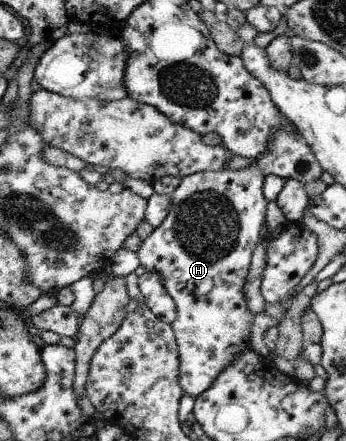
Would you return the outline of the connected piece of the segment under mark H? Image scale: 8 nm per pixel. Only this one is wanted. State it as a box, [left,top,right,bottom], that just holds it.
[135,127,322,399]

